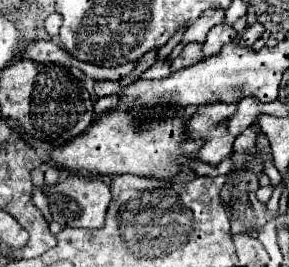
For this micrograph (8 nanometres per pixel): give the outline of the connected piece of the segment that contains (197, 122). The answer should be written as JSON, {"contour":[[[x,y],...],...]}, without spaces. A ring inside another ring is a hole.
{"contour":[[[216,102],[216,106],[202,106],[188,122],[186,138],[188,140],[204,140],[202,148],[194,154],[196,160],[206,162],[210,166],[218,166],[224,158],[230,156],[234,138],[228,134],[224,120],[234,114],[234,104]]]}

